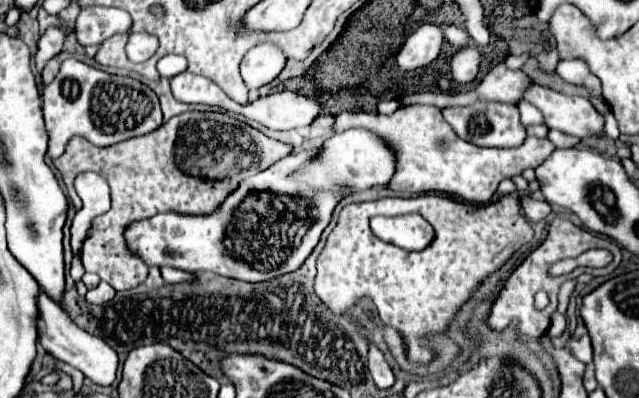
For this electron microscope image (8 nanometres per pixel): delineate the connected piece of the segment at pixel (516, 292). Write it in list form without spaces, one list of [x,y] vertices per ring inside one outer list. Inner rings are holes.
[[[555,217],[555,219],[551,221],[547,239],[545,239],[545,241],[543,241],[543,243],[541,243],[541,245],[539,245],[539,247],[537,247],[537,249],[535,249],[519,267],[517,267],[517,271],[507,279],[503,291],[499,293],[499,297],[497,297],[495,305],[493,305],[493,311],[491,311],[491,317],[489,317],[489,325],[491,325],[493,329],[505,329],[505,327],[507,327],[513,319],[516,319],[516,317],[518,317],[519,323],[519,315],[521,315],[523,311],[535,311],[535,313],[529,313],[529,319],[535,321],[535,333],[544,334],[549,328],[551,317],[553,313],[555,313],[555,309],[557,309],[557,293],[559,293],[561,283],[565,283],[567,279],[575,279],[575,277],[581,275],[581,273],[609,275],[619,263],[621,263],[621,247],[619,247],[615,241],[601,239],[601,237],[589,233],[587,229],[581,229],[581,227],[573,225],[569,219]],[[595,247],[605,247],[605,249],[609,249],[609,251],[613,253],[613,263],[609,263],[605,269],[577,267],[577,269],[573,269],[573,271],[567,273],[567,275],[559,275],[559,277],[551,277],[551,275],[549,275],[549,269],[551,269],[553,263],[557,263],[557,261],[561,261],[561,259],[567,259],[567,257],[577,257],[577,255],[581,255],[583,251],[595,249]],[[539,289],[543,289],[543,291],[549,293],[549,305],[542,311],[536,310],[534,306],[535,293],[537,293]]]

